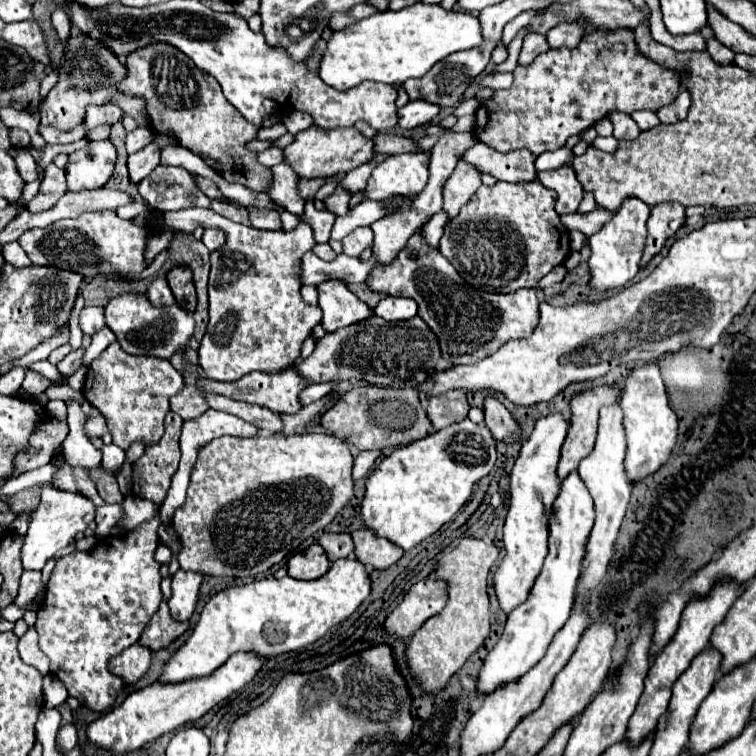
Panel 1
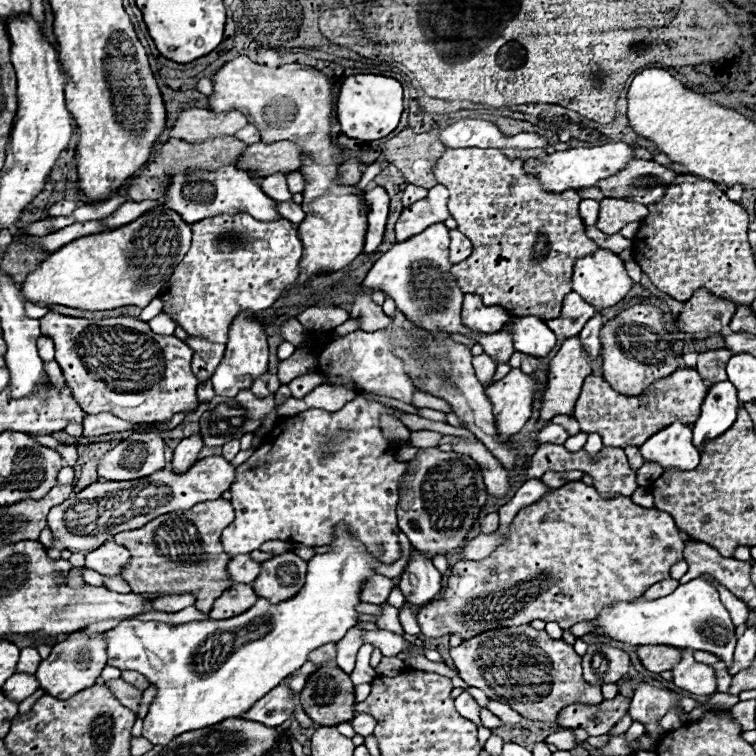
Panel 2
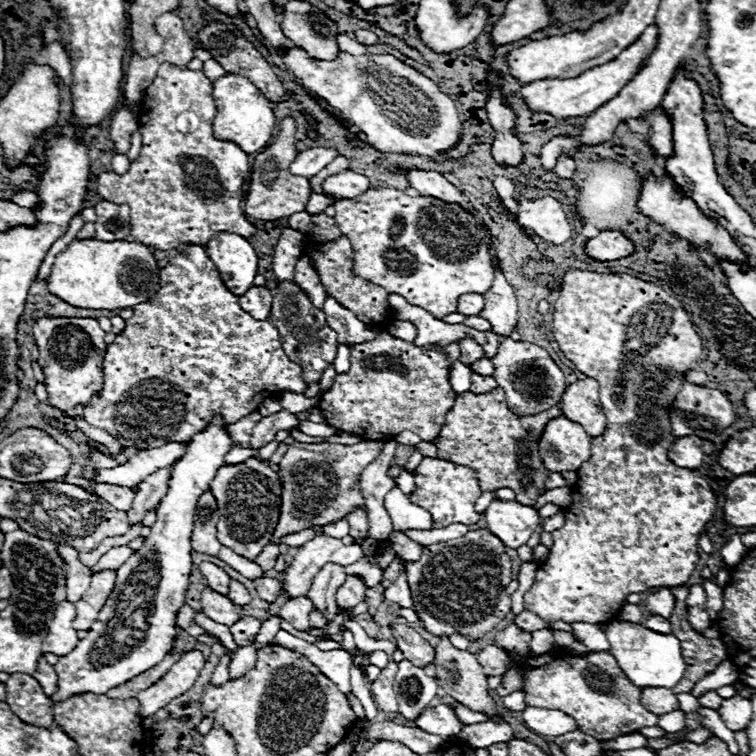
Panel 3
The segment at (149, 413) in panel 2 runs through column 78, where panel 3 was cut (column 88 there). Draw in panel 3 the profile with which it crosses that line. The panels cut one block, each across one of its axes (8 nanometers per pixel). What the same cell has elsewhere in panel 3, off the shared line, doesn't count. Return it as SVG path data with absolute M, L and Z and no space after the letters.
M42 318L42 320L36 320L32 334L34 334L36 346L40 348L38 364L44 370L44 386L48 392L48 404L64 412L76 406L88 406L92 396L102 390L102 384L104 384L102 362L108 350L108 344L104 340L106 332L98 326L98 320L94 318Z

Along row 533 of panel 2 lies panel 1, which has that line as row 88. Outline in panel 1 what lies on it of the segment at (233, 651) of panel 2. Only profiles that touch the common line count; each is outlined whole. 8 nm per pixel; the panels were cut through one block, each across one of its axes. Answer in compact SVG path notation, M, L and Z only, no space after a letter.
M416 2L398 12L386 10L334 32L320 64L320 78L336 90L354 88L364 80L402 84L410 78L422 78L446 56L458 50L478 48L482 42L482 26L476 16L454 10L448 12L440 4Z

